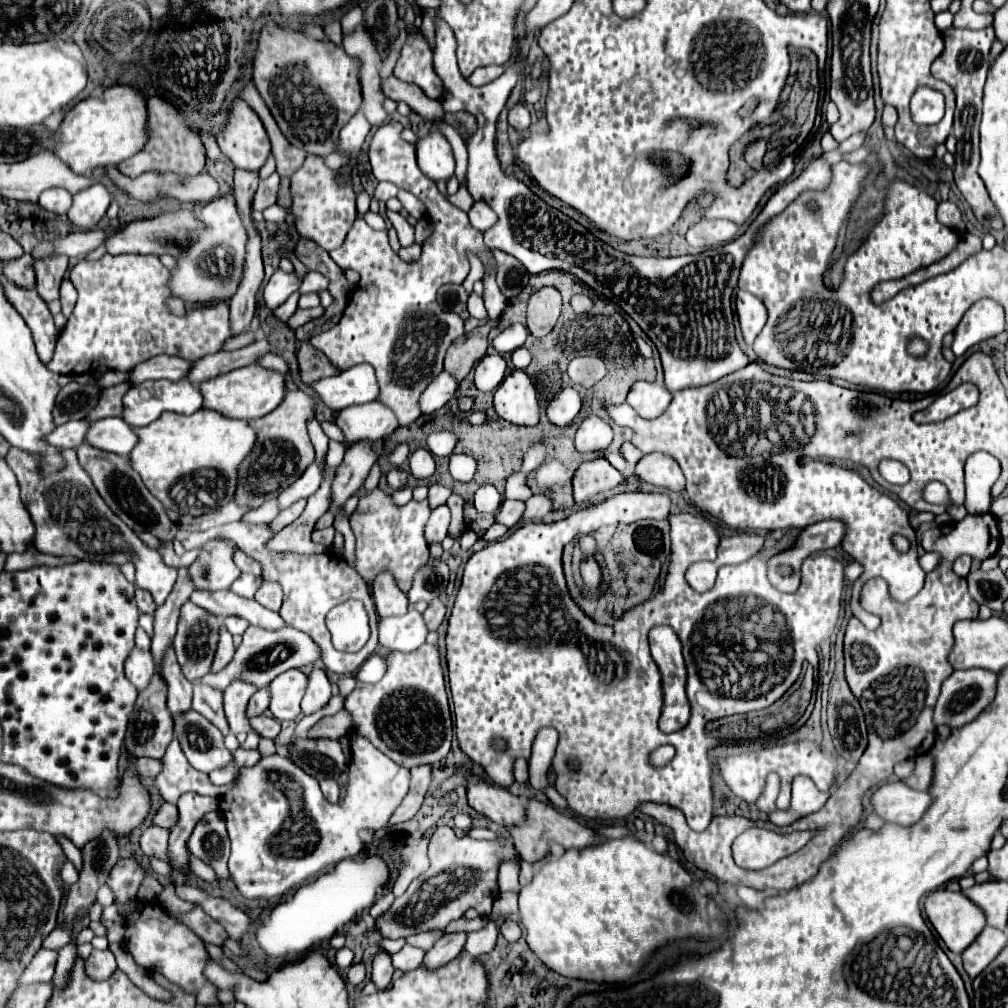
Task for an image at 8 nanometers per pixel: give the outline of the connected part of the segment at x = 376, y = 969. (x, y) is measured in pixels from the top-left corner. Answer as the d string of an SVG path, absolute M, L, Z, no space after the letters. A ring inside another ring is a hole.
M379 950L373 958L373 972L371 972L371 980L377 984L379 990L387 988L387 984L391 982L395 968L391 964L391 956L385 950Z

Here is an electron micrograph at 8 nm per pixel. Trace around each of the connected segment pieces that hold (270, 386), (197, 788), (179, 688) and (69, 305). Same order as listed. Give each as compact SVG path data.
M251 364L251 366L243 366L239 370L227 372L223 376L205 380L199 384L199 390L203 394L203 408L219 412L225 418L255 420L259 416L269 414L271 410L275 410L281 404L281 400L285 396L285 380L277 372Z
M175 740L167 748L167 754L163 756L163 764L165 764L163 772L156 777L155 786L167 802L175 804L177 798L185 792L199 792L217 798L225 790L225 786L213 786L207 774L195 770L187 762L179 742Z
M173 646L167 648L167 652L163 654L163 662L161 662L161 678L167 684L167 708L171 710L171 714L181 714L187 712L191 708L191 690L193 684L183 676Z
M65 278L61 282L61 308L65 316L69 316L73 312L75 302L77 302L77 290L75 290L73 282L69 278Z

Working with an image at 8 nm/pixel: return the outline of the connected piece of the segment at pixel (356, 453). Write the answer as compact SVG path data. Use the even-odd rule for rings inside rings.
M359 442L359 446L347 448L345 458L337 466L331 484L331 508L345 506L345 502L359 492L373 462L375 462L375 454L369 442Z

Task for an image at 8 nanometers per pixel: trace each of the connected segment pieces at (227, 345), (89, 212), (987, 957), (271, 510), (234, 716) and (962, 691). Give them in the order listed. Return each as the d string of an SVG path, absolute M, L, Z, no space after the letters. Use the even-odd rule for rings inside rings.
M246 329L245 333L227 339L224 343L223 350L239 349L253 343L255 340L255 333L253 331L247 331Z
M95 182L91 188L73 196L73 206L67 212L67 218L79 230L91 230L105 216L109 204L111 204L111 194L103 184Z
M987 926L987 928L975 938L975 942L971 942L971 944L965 948L965 952L961 954L965 972L967 972L971 978L975 978L985 966L991 964L991 960L995 958L995 954L999 954L999 950L1003 950L1003 944L1007 944L1005 932Z
M277 500L275 502L265 502L261 508L245 512L241 522L247 522L247 524L269 524L277 514L279 514Z
M235 680L235 682L231 682L231 686L227 686L227 690L225 690L225 714L227 714L229 728L233 734L251 732L249 720L245 716L245 708L247 708L249 698L255 692L257 692L257 686L241 682L241 680Z
M981 668L955 670L941 686L941 696L935 704L935 714L933 714L935 726L959 728L959 726L975 720L979 716L979 712L983 712L995 698L995 682L997 682L997 674L989 672L989 670L981 670Z

